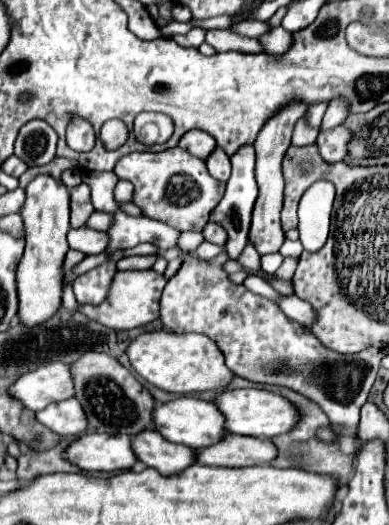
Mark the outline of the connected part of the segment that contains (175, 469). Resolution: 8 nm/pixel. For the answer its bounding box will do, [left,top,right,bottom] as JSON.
[133,430,197,476]

